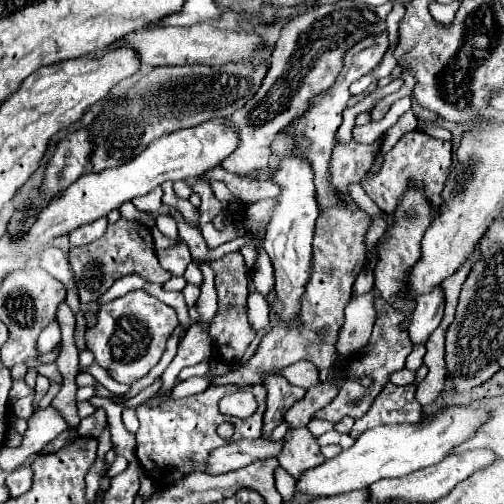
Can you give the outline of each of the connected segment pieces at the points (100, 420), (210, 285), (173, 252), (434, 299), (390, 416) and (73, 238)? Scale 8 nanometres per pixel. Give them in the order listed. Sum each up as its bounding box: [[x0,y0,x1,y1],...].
[[78,409,106,437],[196,262,218,329],[156,241,192,276],[410,287,444,345],[350,383,416,437],[68,217,108,247]]

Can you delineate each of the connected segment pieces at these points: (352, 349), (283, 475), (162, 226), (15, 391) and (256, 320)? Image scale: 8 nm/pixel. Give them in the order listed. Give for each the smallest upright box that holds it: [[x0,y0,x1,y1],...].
[[336,291,376,355],[274,469,296,503],[155,212,179,238],[9,380,35,403],[248,291,270,331]]

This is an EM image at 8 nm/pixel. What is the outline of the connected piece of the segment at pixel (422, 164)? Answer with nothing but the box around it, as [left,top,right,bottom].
[360,131,452,215]

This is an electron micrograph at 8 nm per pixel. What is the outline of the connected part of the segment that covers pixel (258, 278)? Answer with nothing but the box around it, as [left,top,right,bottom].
[252,249,274,297]

